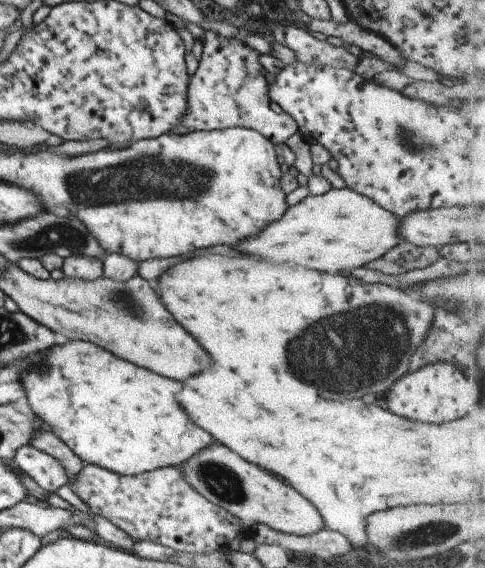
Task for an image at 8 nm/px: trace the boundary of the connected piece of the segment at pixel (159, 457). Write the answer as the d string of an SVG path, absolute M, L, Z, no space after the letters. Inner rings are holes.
M69 340L52 345L45 354L45 372L23 372L23 392L33 416L46 431L58 437L84 465L93 464L119 475L137 475L163 467L179 467L191 460L199 450L213 444L211 434L197 428L177 406L173 394L181 388L179 382L155 376L117 360L107 350L81 340Z

